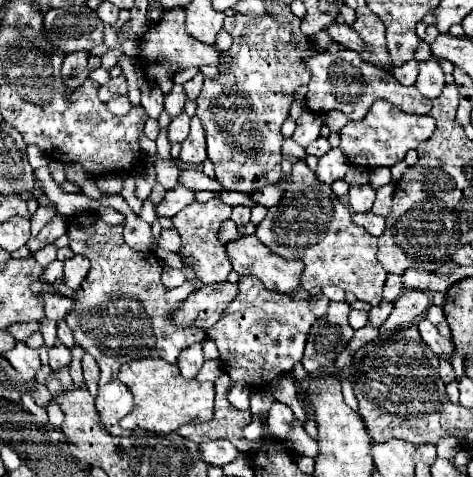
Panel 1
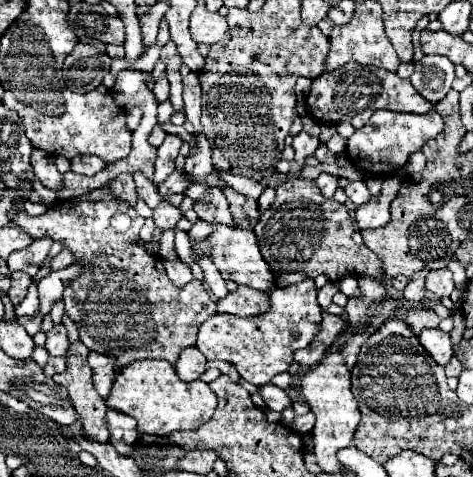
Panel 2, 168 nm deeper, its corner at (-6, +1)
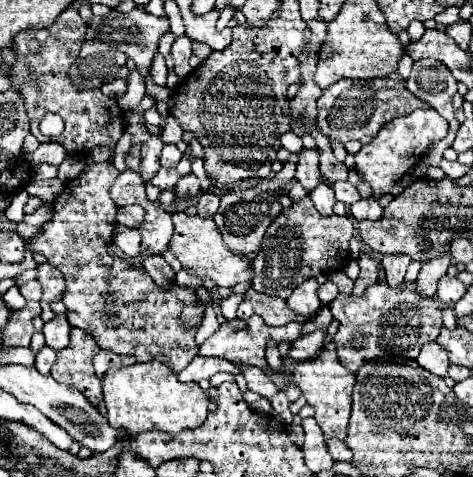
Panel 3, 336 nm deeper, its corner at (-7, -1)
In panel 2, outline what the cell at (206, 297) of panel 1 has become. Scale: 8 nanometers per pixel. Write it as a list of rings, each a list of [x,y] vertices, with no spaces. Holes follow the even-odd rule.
[[[238,287],[234,293],[228,293],[226,299],[218,301],[218,313],[230,313],[236,317],[252,317],[258,313],[266,313],[270,309],[270,295],[250,289]]]

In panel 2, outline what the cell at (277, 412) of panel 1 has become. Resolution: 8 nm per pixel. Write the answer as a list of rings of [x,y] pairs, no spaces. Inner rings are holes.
[[[264,383],[264,385],[260,387],[260,391],[258,391],[258,393],[260,393],[260,397],[264,399],[266,407],[268,407],[268,409],[272,409],[272,411],[282,413],[282,409],[284,409],[284,407],[292,405],[292,401],[288,399],[286,391],[284,391],[284,389],[280,389],[280,387],[276,387],[276,385],[272,385],[272,383]]]

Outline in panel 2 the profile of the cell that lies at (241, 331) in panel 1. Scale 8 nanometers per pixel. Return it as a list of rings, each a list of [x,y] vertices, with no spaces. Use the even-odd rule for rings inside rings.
[[[304,279],[296,285],[274,289],[270,293],[270,311],[258,317],[234,317],[234,315],[212,315],[204,321],[198,331],[198,349],[206,359],[228,361],[236,367],[238,375],[254,385],[268,383],[274,375],[288,371],[294,351],[304,349],[318,333],[322,321],[322,309],[316,301],[314,279]]]

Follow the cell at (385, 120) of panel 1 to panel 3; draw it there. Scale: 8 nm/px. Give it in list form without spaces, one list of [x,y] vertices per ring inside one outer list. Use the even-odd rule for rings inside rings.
[[[419,109],[407,117],[397,117],[387,123],[387,127],[383,127],[371,143],[361,147],[361,151],[355,155],[355,169],[361,173],[361,179],[373,187],[373,195],[381,197],[391,189],[393,181],[399,181],[411,167],[419,163],[429,145],[447,135],[447,129],[449,123],[435,109]]]

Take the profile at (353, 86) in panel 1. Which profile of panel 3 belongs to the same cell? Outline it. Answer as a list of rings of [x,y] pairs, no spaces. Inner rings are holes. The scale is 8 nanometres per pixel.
[[[341,79],[327,87],[323,95],[317,99],[317,127],[329,137],[341,143],[357,139],[361,143],[371,143],[377,131],[391,119],[413,113],[415,109],[427,109],[429,105],[417,99],[407,87],[403,79],[367,79],[367,83],[357,79]]]

